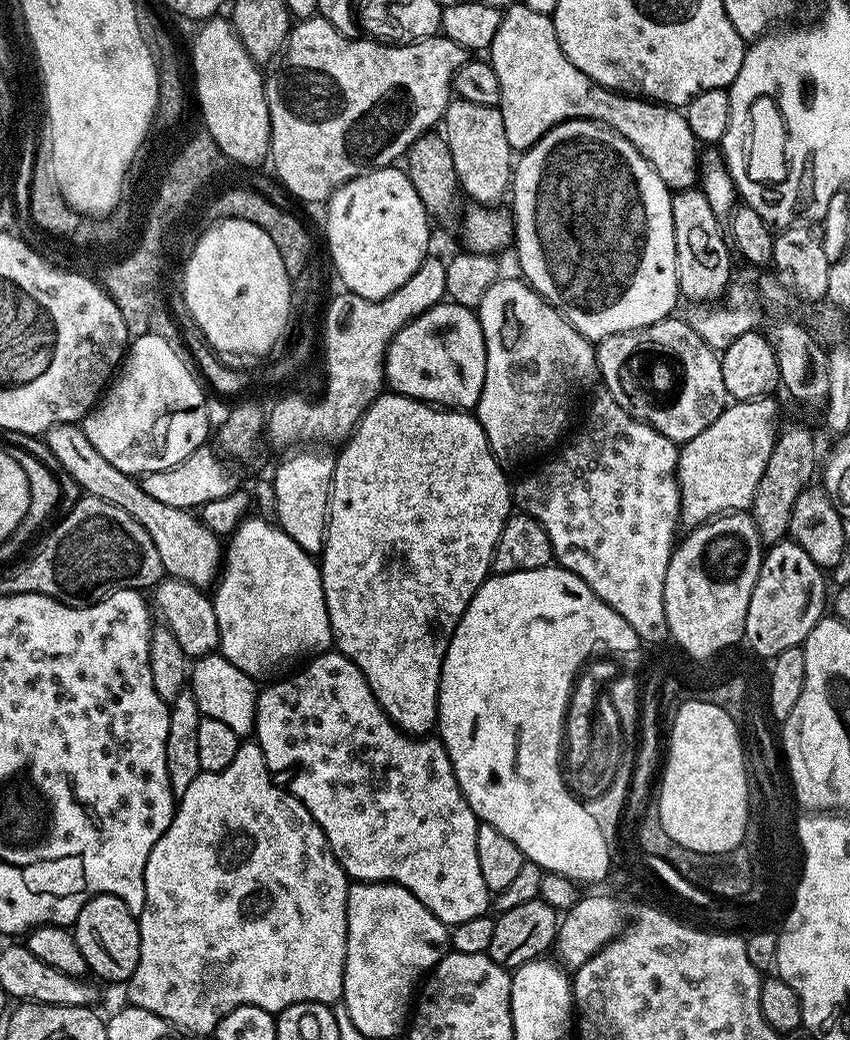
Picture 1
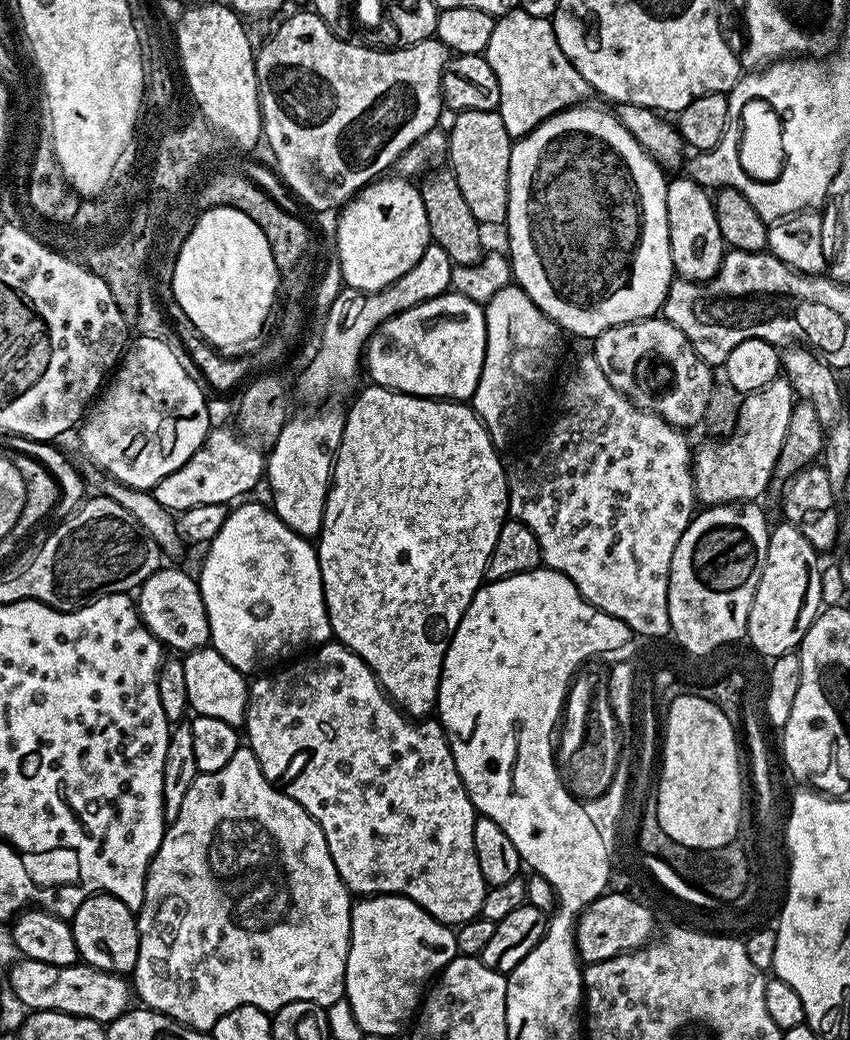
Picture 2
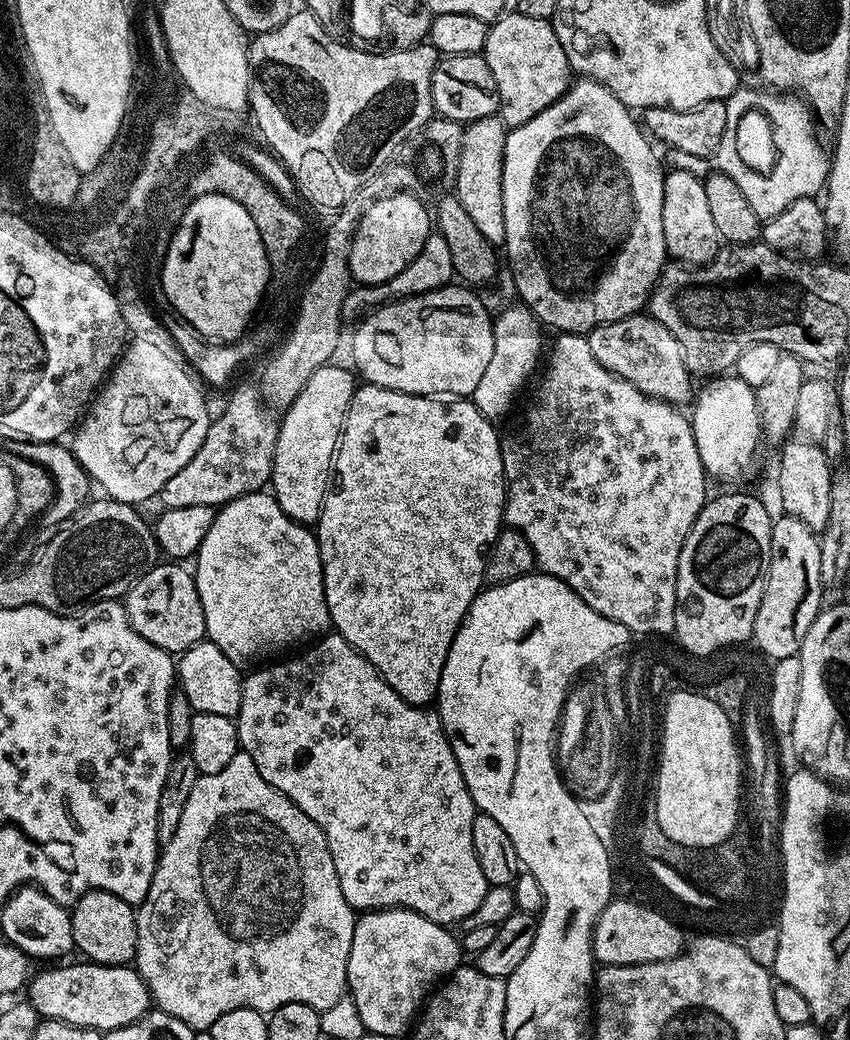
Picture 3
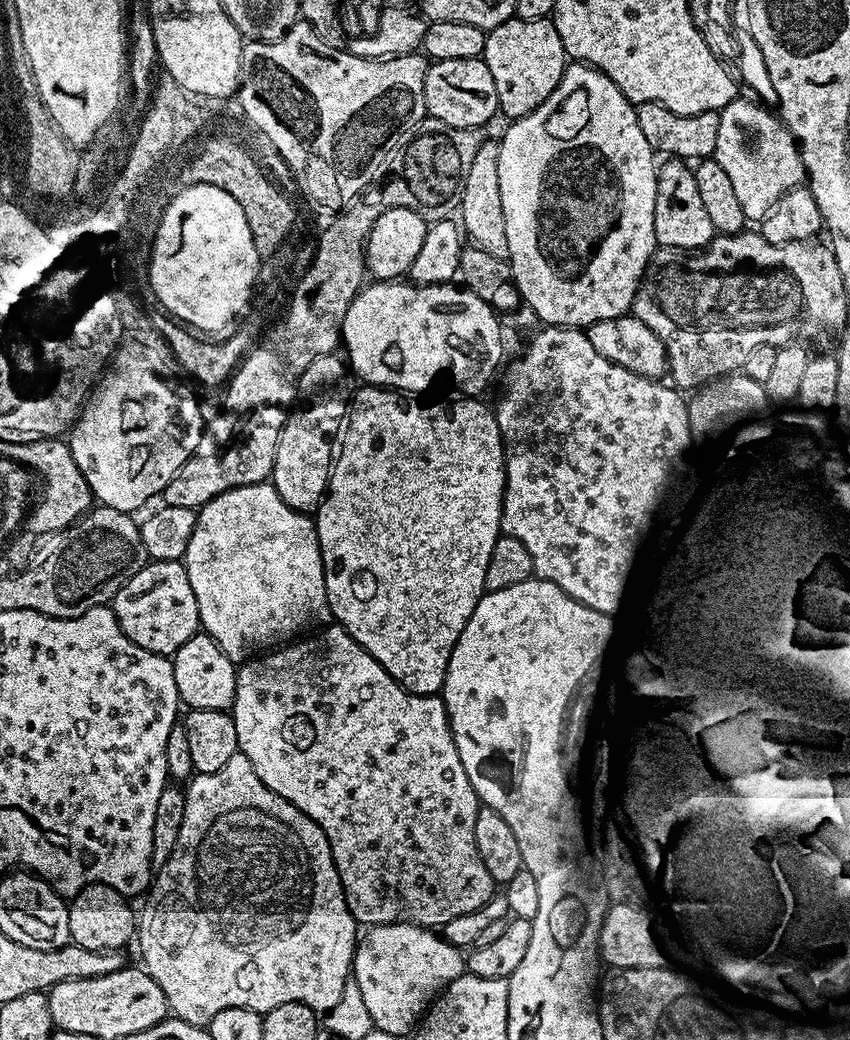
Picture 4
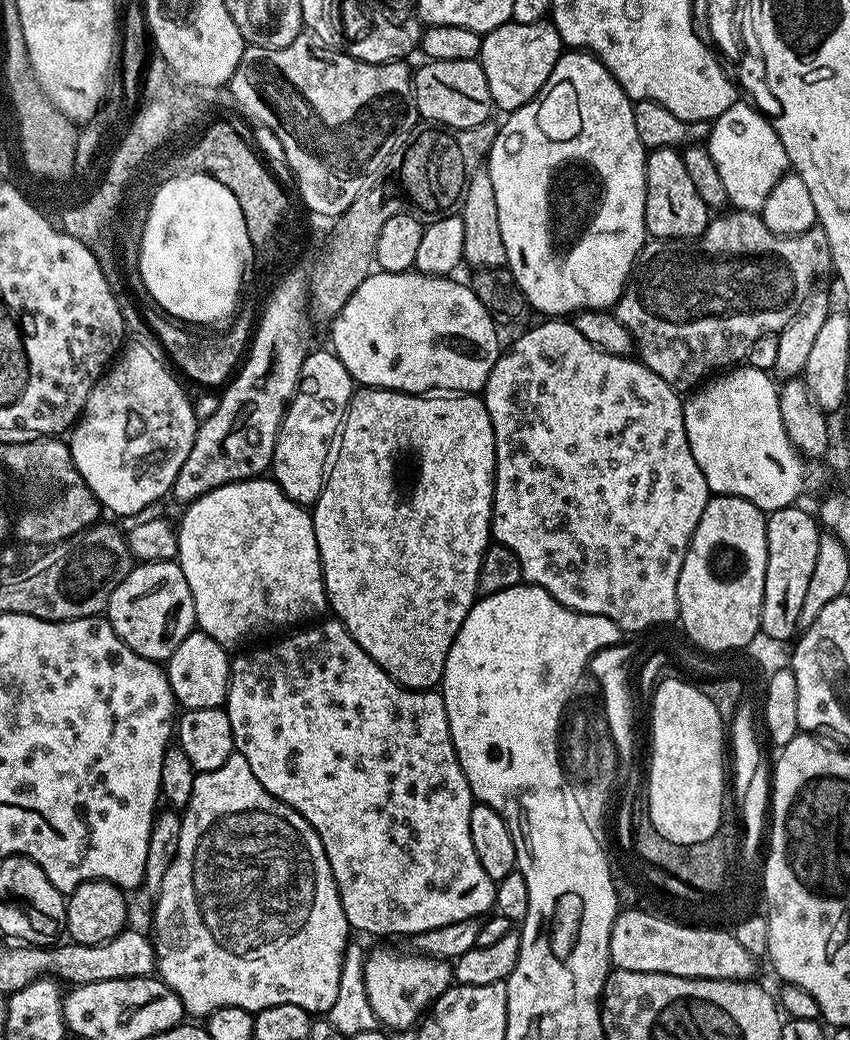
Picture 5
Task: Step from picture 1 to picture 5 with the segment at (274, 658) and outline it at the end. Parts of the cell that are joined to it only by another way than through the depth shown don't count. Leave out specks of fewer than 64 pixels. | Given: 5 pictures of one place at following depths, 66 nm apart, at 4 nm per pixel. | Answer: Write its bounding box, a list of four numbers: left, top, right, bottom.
[176,478,329,646]

